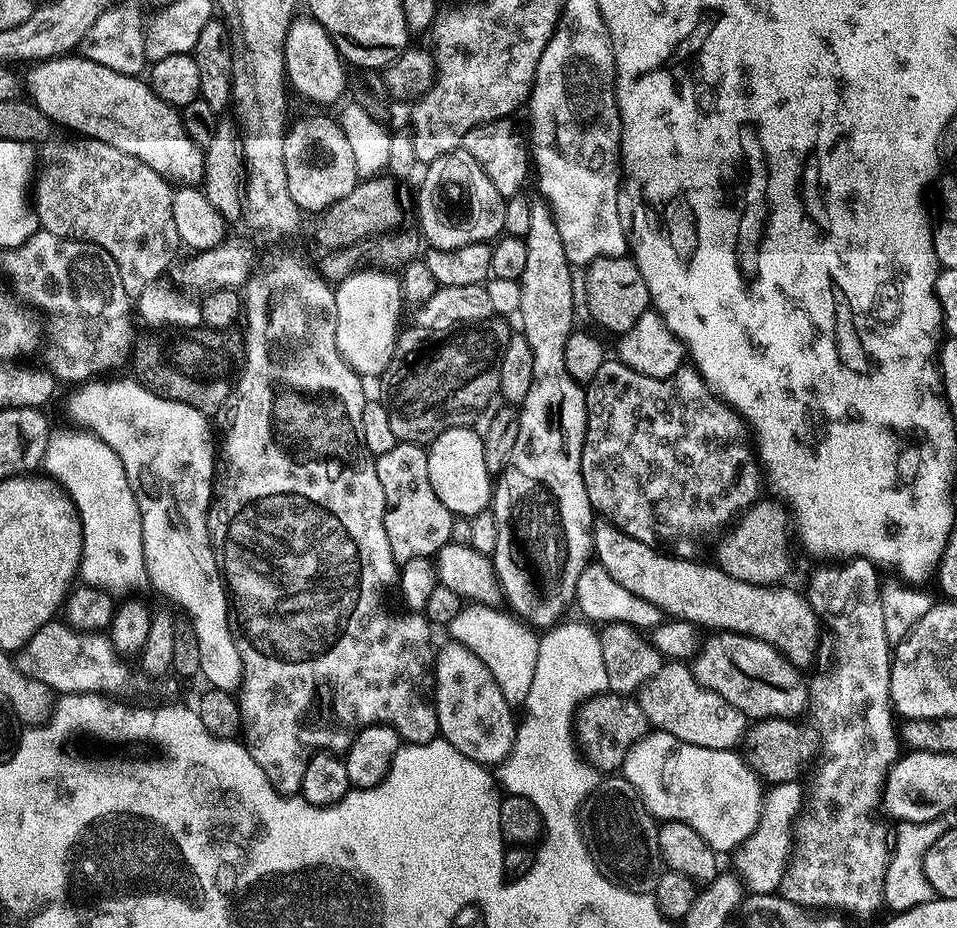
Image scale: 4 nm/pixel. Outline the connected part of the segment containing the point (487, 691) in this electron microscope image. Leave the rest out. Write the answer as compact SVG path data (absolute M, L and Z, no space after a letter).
M448 642L436 653L436 717L440 727L439 735L458 754L466 754L474 762L485 766L499 766L511 753L518 725L517 717L512 717L513 705L502 698L494 674L477 656L455 642Z

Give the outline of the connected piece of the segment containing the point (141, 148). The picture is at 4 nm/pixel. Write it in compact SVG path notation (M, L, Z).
M69 54L66 56L55 56L52 60L41 60L33 63L32 68L25 74L24 80L22 76L22 84L28 87L27 99L31 101L44 115L51 118L52 123L61 129L69 128L72 134L79 134L81 137L89 140L97 140L98 142L106 142L106 146L114 146L114 150L122 150L122 154L130 154L134 158L138 158L138 162L146 162L146 166L150 166L154 170L158 170L158 174L162 174L164 179L169 182L175 182L180 186L196 186L203 181L204 178L204 151L201 145L195 144L186 134L184 124L180 121L180 113L177 109L171 108L166 102L162 102L162 98L158 98L158 94L154 94L151 83L145 82L140 76L127 76L126 74L118 74L118 70L110 70L110 66L98 66L98 62L90 62L85 56L79 54Z

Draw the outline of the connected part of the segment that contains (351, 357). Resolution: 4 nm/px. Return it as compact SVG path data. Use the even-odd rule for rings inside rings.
M364 266L335 285L336 341L342 358L361 377L387 373L396 353L402 297L400 276L376 266Z

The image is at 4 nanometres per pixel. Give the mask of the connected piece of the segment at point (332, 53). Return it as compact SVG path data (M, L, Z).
M297 15L284 39L284 74L291 91L305 96L312 104L332 104L343 92L345 95L349 87L350 80L344 77L344 68L345 61L327 29L311 15Z

